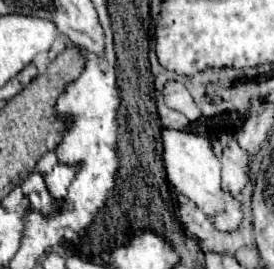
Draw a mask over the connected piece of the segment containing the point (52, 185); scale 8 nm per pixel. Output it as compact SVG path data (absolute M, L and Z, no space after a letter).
M57 163L55 169L53 169L49 175L43 175L49 193L51 193L53 197L57 197L57 199L63 197L65 191L67 191L67 187L69 187L69 183L71 183L71 179L75 177L75 171L77 171L77 169L79 169L79 167L71 167L71 165L61 165L61 163Z

